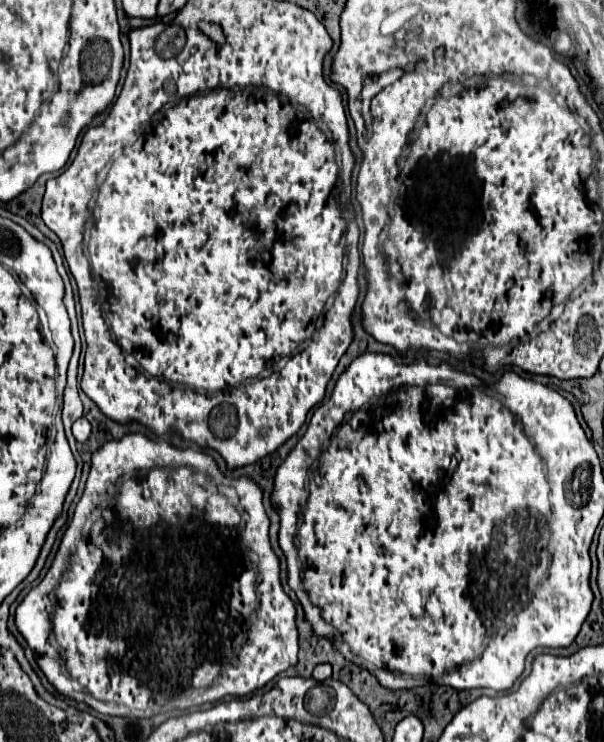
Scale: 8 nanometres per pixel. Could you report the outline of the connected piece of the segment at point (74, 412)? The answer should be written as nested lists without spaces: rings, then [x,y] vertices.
[[[78,351],[70,359],[70,365],[68,365],[68,385],[64,389],[64,411],[62,411],[62,419],[64,419],[66,431],[70,431],[72,423],[82,417],[82,401],[78,397],[76,371],[78,371]]]

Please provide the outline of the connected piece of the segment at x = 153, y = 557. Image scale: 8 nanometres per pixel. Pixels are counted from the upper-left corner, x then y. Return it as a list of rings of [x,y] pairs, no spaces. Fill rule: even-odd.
[[[130,433],[130,435],[126,435],[126,437],[122,437],[122,439],[120,439],[120,441],[110,441],[110,443],[106,443],[106,445],[102,445],[102,449],[100,449],[100,451],[96,451],[96,453],[94,453],[94,455],[92,455],[92,469],[90,469],[90,475],[88,475],[88,481],[86,481],[86,491],[84,491],[84,495],[82,495],[82,499],[80,499],[80,503],[78,503],[78,507],[76,507],[76,508],[75,508],[75,512],[74,512],[74,515],[73,515],[73,519],[72,519],[72,521],[71,521],[71,522],[70,522],[70,524],[69,524],[69,526],[68,526],[68,527],[67,527],[67,529],[66,529],[66,530],[65,530],[65,533],[64,533],[64,535],[63,535],[63,537],[62,537],[62,540],[61,540],[61,543],[60,543],[60,546],[59,546],[59,550],[58,550],[58,551],[57,551],[57,553],[56,553],[56,556],[55,556],[55,558],[54,558],[54,561],[53,561],[53,563],[52,563],[52,566],[51,566],[51,567],[50,567],[50,569],[49,569],[49,570],[51,570],[51,571],[49,571],[49,572],[48,572],[48,573],[47,573],[47,574],[46,574],[46,576],[45,576],[45,577],[44,577],[44,579],[43,579],[43,580],[42,580],[42,581],[41,581],[41,583],[40,583],[40,584],[39,584],[39,585],[37,585],[37,586],[36,586],[36,587],[35,587],[35,588],[33,588],[33,589],[32,589],[32,590],[31,590],[31,591],[30,591],[30,592],[29,592],[29,593],[28,593],[28,594],[27,594],[27,595],[26,595],[26,597],[24,597],[24,601],[22,601],[22,605],[18,605],[18,609],[16,609],[16,627],[18,627],[18,631],[20,631],[20,633],[22,633],[22,635],[24,635],[24,639],[26,639],[26,641],[28,641],[28,645],[30,645],[30,647],[32,647],[32,651],[36,651],[36,657],[38,657],[38,665],[40,665],[40,667],[42,667],[42,671],[44,671],[44,673],[46,673],[46,677],[48,677],[48,681],[50,681],[50,683],[52,683],[52,685],[54,685],[54,687],[56,687],[56,689],[58,689],[58,691],[59,691],[59,692],[60,692],[60,693],[61,693],[61,694],[63,694],[63,695],[65,695],[65,696],[67,696],[67,697],[69,697],[69,698],[71,698],[71,699],[74,699],[74,700],[75,700],[75,701],[77,701],[77,702],[85,702],[85,703],[86,703],[86,704],[87,704],[87,705],[88,705],[88,706],[90,706],[90,707],[91,707],[91,708],[93,708],[93,709],[94,709],[94,703],[92,703],[92,701],[94,701],[94,699],[95,699],[95,698],[94,698],[94,697],[96,697],[96,699],[100,699],[100,701],[104,701],[104,703],[106,703],[106,701],[108,701],[108,703],[122,703],[122,705],[118,705],[118,707],[120,707],[120,709],[122,709],[122,711],[120,711],[120,713],[122,713],[122,715],[110,715],[110,716],[118,716],[118,717],[122,717],[122,718],[125,718],[125,717],[129,717],[129,718],[130,718],[130,719],[139,719],[139,718],[142,718],[142,717],[152,717],[152,716],[154,716],[154,715],[157,715],[157,714],[158,714],[158,713],[160,713],[160,711],[170,711],[170,709],[188,709],[188,707],[194,707],[194,705],[202,705],[202,703],[214,703],[214,701],[220,701],[220,699],[222,699],[222,697],[228,697],[228,695],[232,695],[232,697],[244,697],[244,695],[248,695],[248,693],[252,693],[252,691],[256,691],[256,689],[262,689],[262,687],[264,687],[264,685],[266,685],[266,683],[270,683],[270,681],[272,681],[272,679],[274,679],[274,677],[276,677],[276,675],[278,675],[278,673],[282,673],[282,671],[286,671],[286,669],[288,669],[288,667],[292,667],[292,665],[296,665],[296,661],[298,661],[298,629],[296,629],[296,621],[294,621],[294,619],[296,619],[296,609],[294,609],[294,603],[292,603],[292,599],[290,599],[290,597],[288,597],[288,595],[286,595],[286,593],[284,593],[284,589],[282,589],[282,585],[280,585],[280,561],[278,561],[278,557],[276,557],[276,555],[274,555],[274,551],[272,551],[272,547],[270,547],[270,541],[268,541],[268,525],[270,525],[270,521],[268,521],[268,515],[266,515],[266,511],[264,511],[264,505],[262,505],[262,493],[260,493],[260,489],[258,489],[258,487],[256,487],[256,485],[254,485],[254,483],[252,483],[252,481],[250,481],[250,479],[246,479],[246,477],[242,477],[242,481],[230,481],[230,479],[226,479],[226,477],[224,477],[224,475],[220,475],[220,471],[218,471],[218,469],[216,469],[216,463],[214,463],[214,461],[212,461],[212,459],[210,459],[210,457],[208,457],[208,455],[204,455],[204,453],[200,453],[200,451],[194,451],[194,449],[186,449],[186,451],[184,451],[184,449],[174,449],[174,447],[172,447],[172,445],[168,445],[168,443],[156,443],[156,441],[150,441],[150,439],[146,439],[146,437],[144,437],[144,435],[142,435],[142,433]],[[110,485],[114,485],[114,489],[116,489],[116,503],[114,503],[114,511],[116,511],[116,517],[114,517],[114,519],[112,519],[112,521],[106,521],[106,519],[104,519],[104,517],[100,517],[100,519],[98,519],[98,521],[96,521],[96,523],[94,523],[94,525],[92,525],[92,529],[90,529],[90,531],[88,531],[88,535],[86,535],[86,537],[82,537],[82,531],[84,531],[84,525],[86,525],[86,519],[88,519],[88,517],[90,517],[90,515],[92,515],[92,513],[94,513],[94,511],[96,511],[96,509],[100,509],[100,507],[102,507],[102,503],[104,503],[104,501],[106,501],[106,499],[108,499],[108,497],[110,497]],[[218,487],[226,487],[226,489],[236,489],[236,499],[238,499],[238,507],[232,507],[232,505],[230,505],[230,503],[228,503],[228,499],[224,499],[224,497],[222,497],[222,495],[220,495],[220,493],[218,493]],[[240,521],[244,521],[244,531],[242,531],[242,535],[240,535],[240,537],[242,537],[242,543],[244,543],[244,547],[248,547],[248,549],[252,549],[252,551],[256,551],[256,555],[258,555],[258,567],[256,567],[256,575],[254,575],[254,571],[250,571],[250,567],[246,567],[246,565],[248,565],[248,563],[244,563],[244,561],[242,561],[242,553],[240,553],[240,549],[238,549],[238,547],[240,547],[240,545],[238,545],[238,541],[240,541],[240,537],[236,537],[236,535],[234,535],[234,533],[236,533],[236,531],[234,531],[234,529],[238,529],[238,527],[240,527]]]

